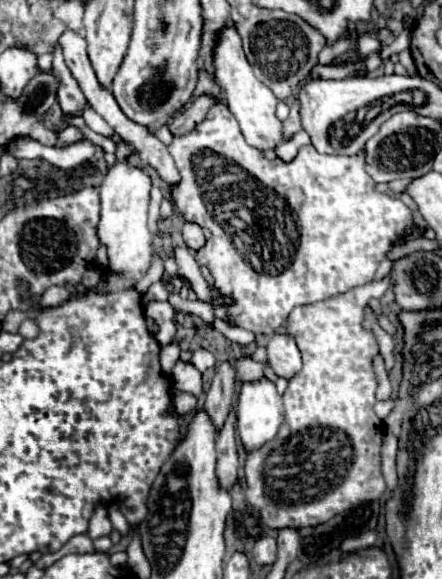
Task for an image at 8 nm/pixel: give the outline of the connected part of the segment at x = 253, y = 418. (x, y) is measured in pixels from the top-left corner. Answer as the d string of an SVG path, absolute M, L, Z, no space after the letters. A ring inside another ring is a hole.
M263 379L259 383L241 385L237 431L247 453L261 449L277 437L283 425L283 413L283 401L275 391L275 383Z

